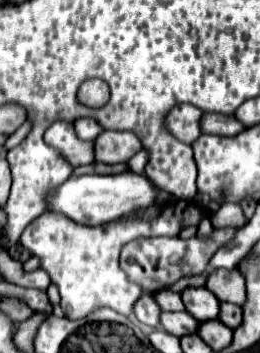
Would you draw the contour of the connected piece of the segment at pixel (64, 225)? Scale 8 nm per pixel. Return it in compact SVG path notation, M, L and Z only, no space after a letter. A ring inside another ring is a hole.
M177 200L175 204L163 206L161 212L151 220L143 220L143 212L143 208L133 210L123 218L103 224L99 228L77 224L67 216L57 216L57 212L45 212L25 228L19 242L41 260L41 268L59 288L61 308L69 320L85 318L105 306L123 316L129 316L133 304L143 294L143 288L131 282L119 264L119 254L123 246L135 238L179 236L183 228L199 226L199 222L207 216L201 206L187 200Z

